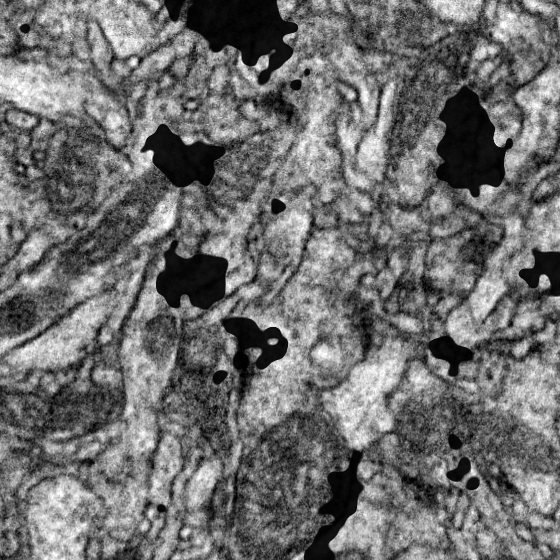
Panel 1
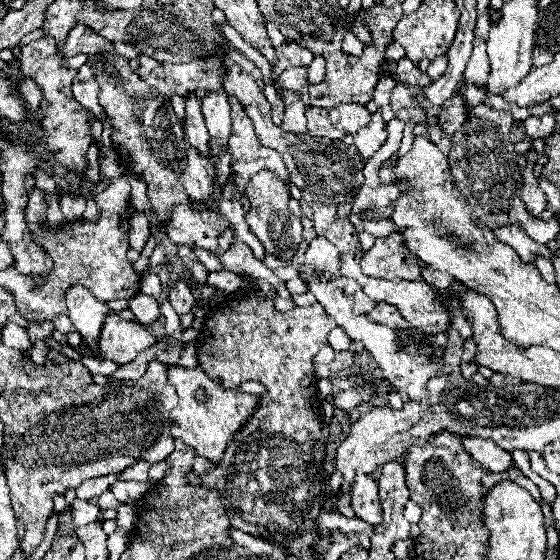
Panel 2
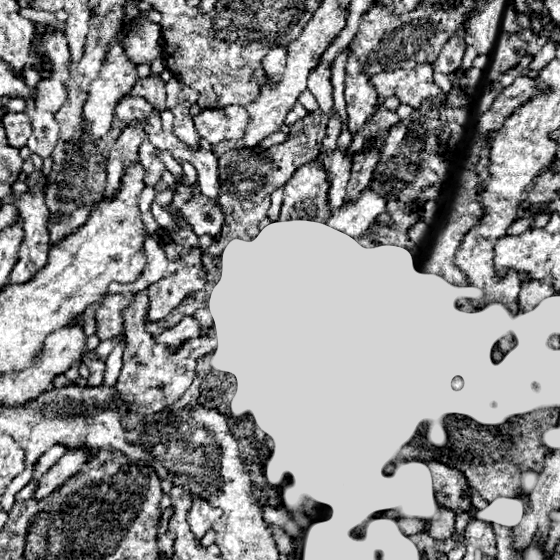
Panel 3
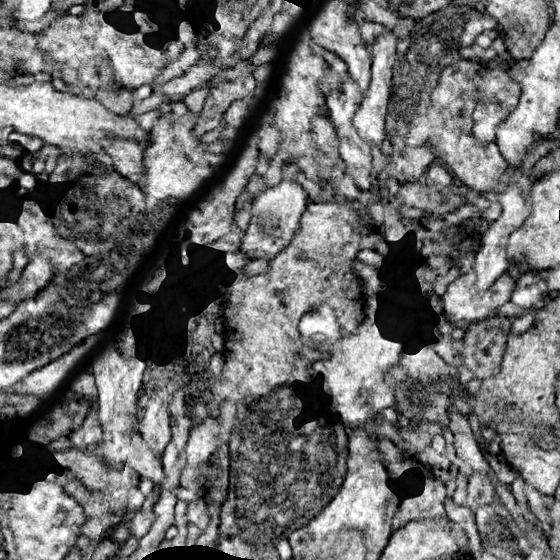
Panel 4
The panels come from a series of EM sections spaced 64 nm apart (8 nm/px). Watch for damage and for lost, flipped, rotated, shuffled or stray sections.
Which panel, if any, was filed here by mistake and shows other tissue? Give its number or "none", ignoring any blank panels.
none

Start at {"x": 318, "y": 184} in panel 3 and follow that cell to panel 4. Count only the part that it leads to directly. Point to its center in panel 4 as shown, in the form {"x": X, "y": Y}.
{"x": 275, "y": 222}

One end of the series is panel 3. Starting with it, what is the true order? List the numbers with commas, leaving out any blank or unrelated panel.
3, 2, 1, 4

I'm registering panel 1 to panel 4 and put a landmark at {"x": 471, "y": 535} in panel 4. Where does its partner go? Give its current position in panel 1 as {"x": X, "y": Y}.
{"x": 471, "y": 557}

